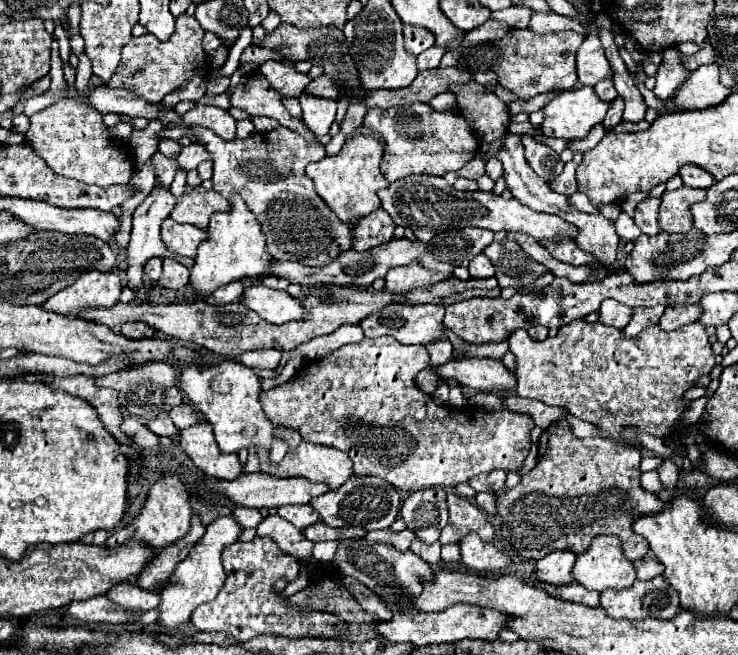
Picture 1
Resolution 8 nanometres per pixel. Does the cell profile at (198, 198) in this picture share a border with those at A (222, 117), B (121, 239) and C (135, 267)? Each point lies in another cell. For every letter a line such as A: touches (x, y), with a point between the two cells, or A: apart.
A: apart
B: apart
C: touches (172, 209)

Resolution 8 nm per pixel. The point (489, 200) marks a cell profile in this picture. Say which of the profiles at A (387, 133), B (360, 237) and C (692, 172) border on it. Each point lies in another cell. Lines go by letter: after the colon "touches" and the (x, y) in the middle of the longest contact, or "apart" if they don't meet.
A: touches (416, 174)
B: touches (388, 214)
C: apart

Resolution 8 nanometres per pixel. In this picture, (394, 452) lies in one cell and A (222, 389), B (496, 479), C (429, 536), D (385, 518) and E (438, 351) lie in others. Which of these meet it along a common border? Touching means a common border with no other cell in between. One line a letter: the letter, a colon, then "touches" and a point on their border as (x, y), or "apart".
A: touches (273, 422)
B: touches (487, 472)
C: touches (430, 487)
D: touches (379, 477)
E: touches (428, 354)

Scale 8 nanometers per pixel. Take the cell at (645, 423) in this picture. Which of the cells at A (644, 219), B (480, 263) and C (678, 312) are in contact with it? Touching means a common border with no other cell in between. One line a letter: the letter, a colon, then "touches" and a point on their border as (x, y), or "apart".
A: apart
B: apart
C: touches (674, 329)

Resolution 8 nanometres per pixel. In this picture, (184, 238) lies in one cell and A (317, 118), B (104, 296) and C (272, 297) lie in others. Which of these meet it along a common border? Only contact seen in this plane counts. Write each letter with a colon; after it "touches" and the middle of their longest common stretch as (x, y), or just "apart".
A: apart
B: apart
C: apart

